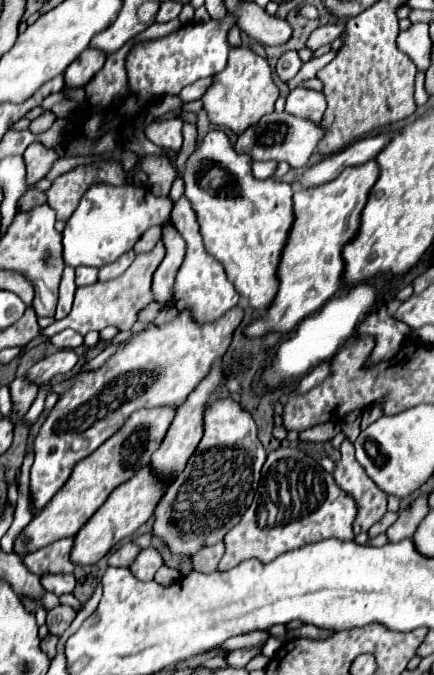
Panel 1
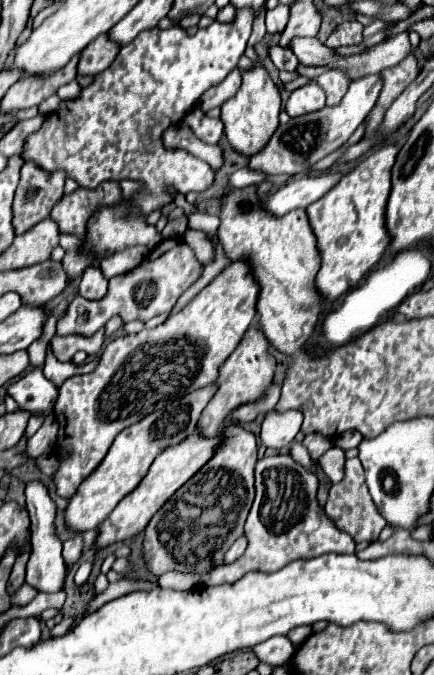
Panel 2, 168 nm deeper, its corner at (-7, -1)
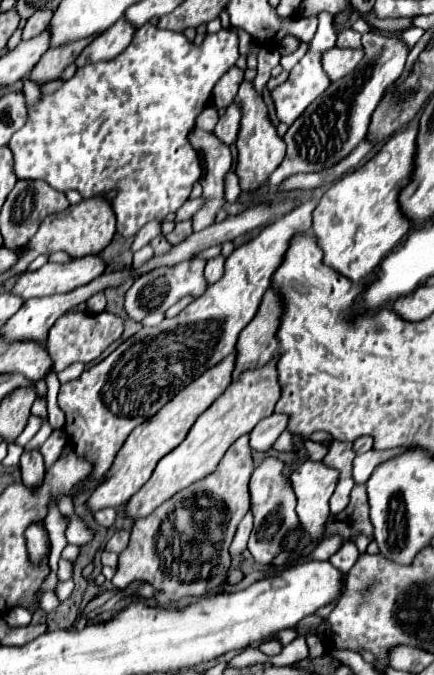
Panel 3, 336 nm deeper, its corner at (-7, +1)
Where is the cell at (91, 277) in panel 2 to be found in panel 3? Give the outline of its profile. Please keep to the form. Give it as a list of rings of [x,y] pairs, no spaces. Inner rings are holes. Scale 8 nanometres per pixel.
[[[95,294],[95,296],[89,298],[89,302],[87,302],[87,310],[89,310],[91,314],[99,314],[99,312],[103,312],[105,306],[107,306],[105,294]]]

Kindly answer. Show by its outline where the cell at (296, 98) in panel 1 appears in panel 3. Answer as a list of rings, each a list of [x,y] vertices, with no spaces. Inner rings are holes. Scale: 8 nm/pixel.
[[[321,12],[321,14],[319,14],[319,28],[317,28],[313,40],[309,42],[307,54],[305,54],[305,56],[299,60],[299,64],[289,72],[289,78],[287,78],[283,84],[279,84],[277,88],[271,90],[271,98],[273,98],[273,104],[275,104],[275,116],[279,118],[279,122],[285,122],[287,126],[291,126],[291,124],[303,114],[303,110],[305,110],[315,98],[319,98],[319,96],[323,94],[323,90],[327,90],[327,86],[329,86],[329,82],[331,82],[331,80],[327,78],[325,70],[321,68],[321,56],[323,56],[323,52],[327,52],[329,48],[333,48],[333,46],[335,46],[335,40],[337,40],[337,32],[335,32],[331,20],[333,20],[333,16],[331,16],[329,12]]]

